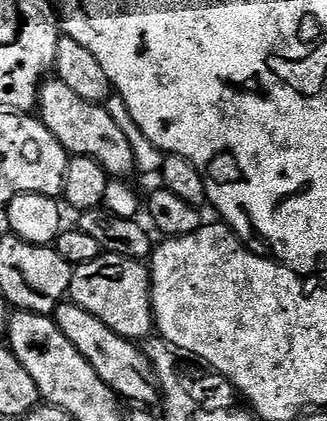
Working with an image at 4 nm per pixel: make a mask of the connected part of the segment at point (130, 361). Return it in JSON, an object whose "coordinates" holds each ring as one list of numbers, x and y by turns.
{"coordinates":[[71,301,61,303,54,312,54,318,58,329,62,329,62,333,66,333,70,345,74,345,74,349,78,349,78,353,82,353,82,357,86,357,86,361,90,361,94,373,98,373,98,377,102,377,102,381,106,381,106,385,110,385,112,392,120,396,121,400,128,402,129,399,130,402,136,403,132,405,152,405,148,403,159,404,161,402,162,396,154,369,143,350,133,340,124,339,118,333,114,333,114,329,110,329,110,325,102,325,102,321,98,321,98,317,94,317,94,313,86,313,86,309,82,309,77,303]]}

